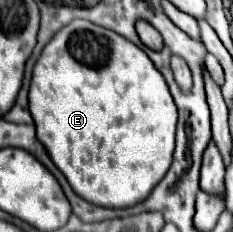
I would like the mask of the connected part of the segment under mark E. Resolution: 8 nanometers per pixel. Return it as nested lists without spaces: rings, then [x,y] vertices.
[[[73,20],[71,24],[67,24],[65,28],[61,28],[61,32],[57,32],[51,42],[43,48],[35,70],[33,70],[33,80],[31,80],[31,88],[29,88],[29,112],[35,120],[37,126],[37,138],[39,142],[47,148],[53,164],[67,176],[69,186],[79,194],[85,196],[87,202],[97,204],[97,206],[111,206],[111,202],[107,200],[115,200],[115,208],[127,208],[133,206],[137,202],[143,202],[151,190],[159,184],[159,180],[165,176],[165,172],[169,170],[171,164],[171,154],[175,148],[175,124],[177,124],[177,106],[169,94],[167,82],[163,78],[163,74],[153,66],[153,62],[149,60],[149,56],[133,46],[129,40],[125,40],[121,34],[109,30],[109,28],[101,28],[89,20]]]

